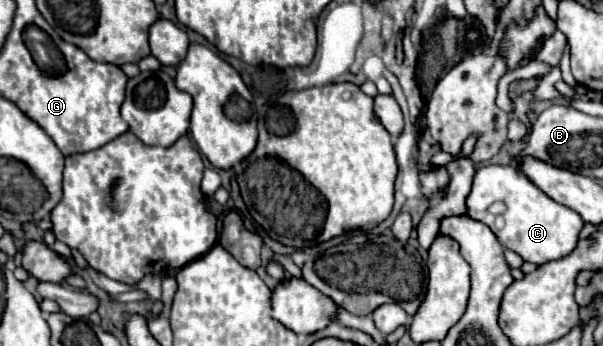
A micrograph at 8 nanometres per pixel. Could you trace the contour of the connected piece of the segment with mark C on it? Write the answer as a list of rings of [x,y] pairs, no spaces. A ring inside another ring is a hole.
[[[513,165],[481,167],[473,177],[467,207],[469,207],[467,215],[471,219],[485,223],[507,249],[521,255],[523,261],[535,265],[567,257],[577,247],[579,233],[585,225],[581,215],[547,197],[533,181],[529,181],[525,173],[517,171],[517,167]],[[495,201],[503,201],[507,205],[507,211],[501,215],[491,213],[489,209]]]

